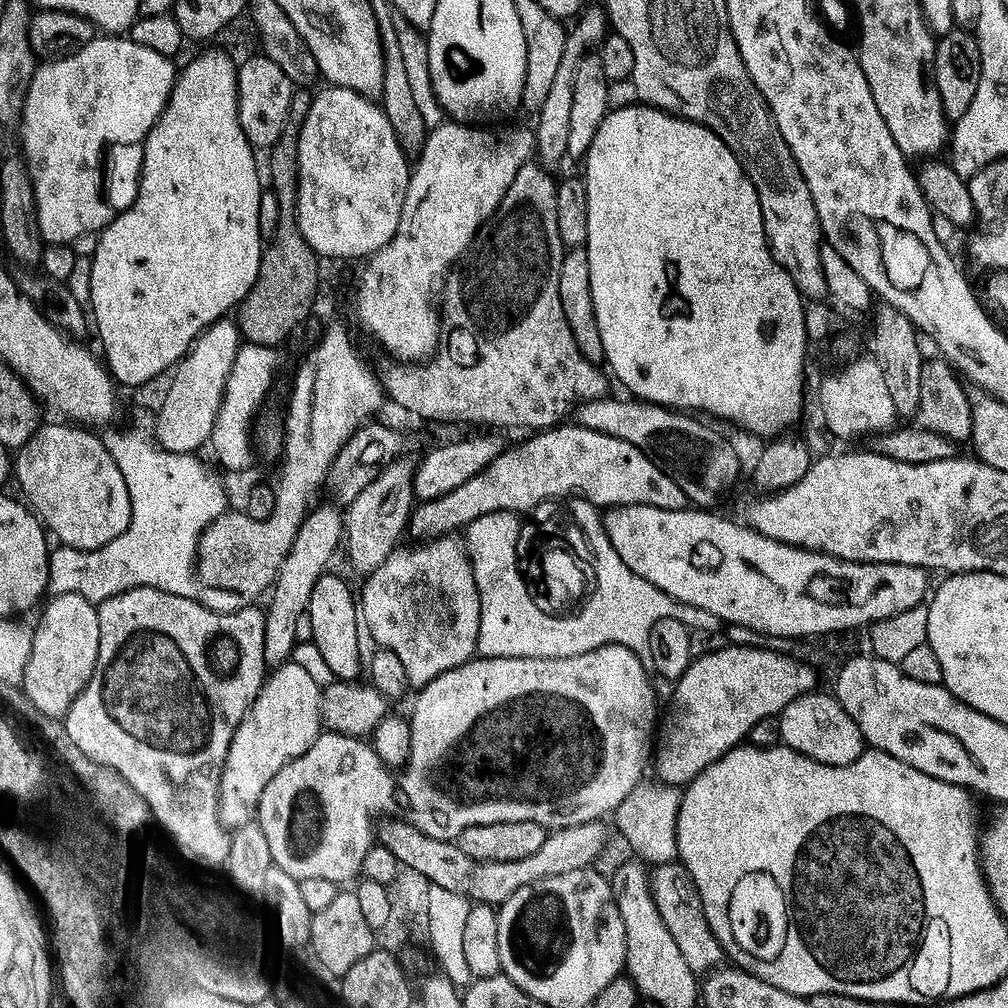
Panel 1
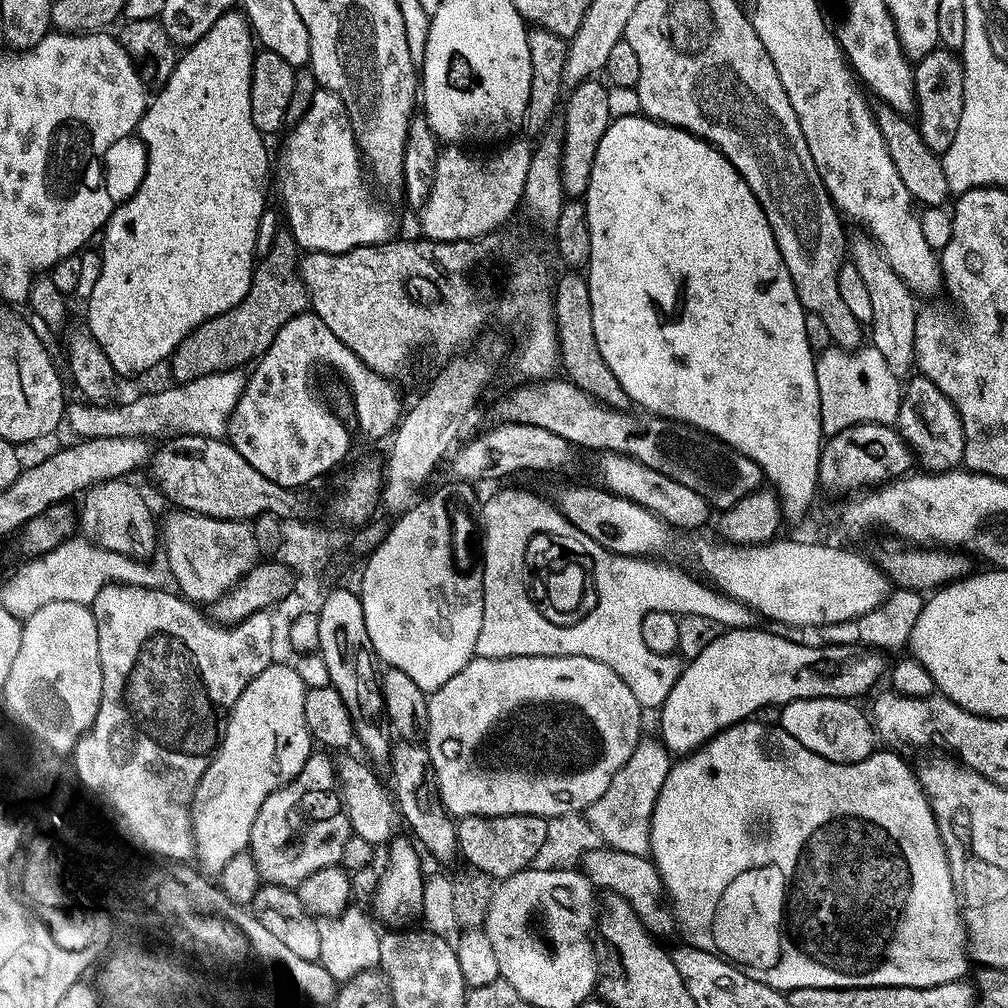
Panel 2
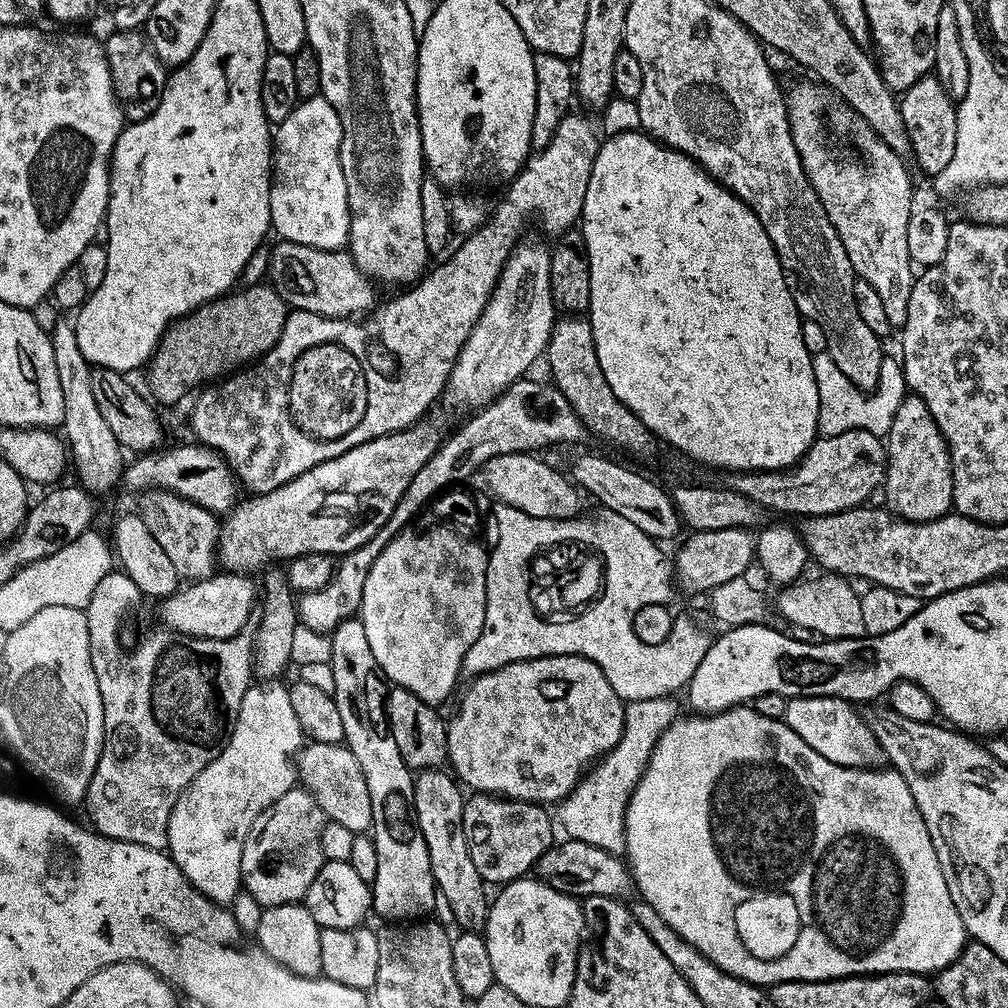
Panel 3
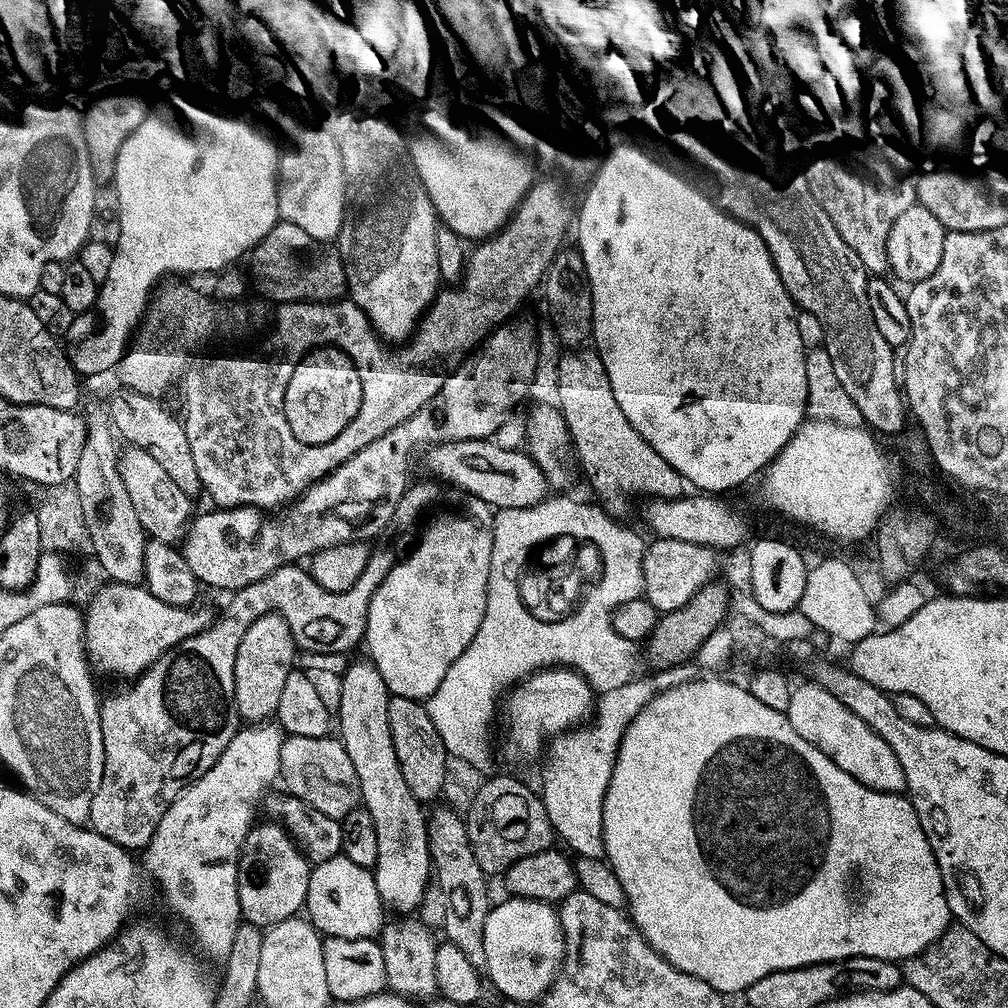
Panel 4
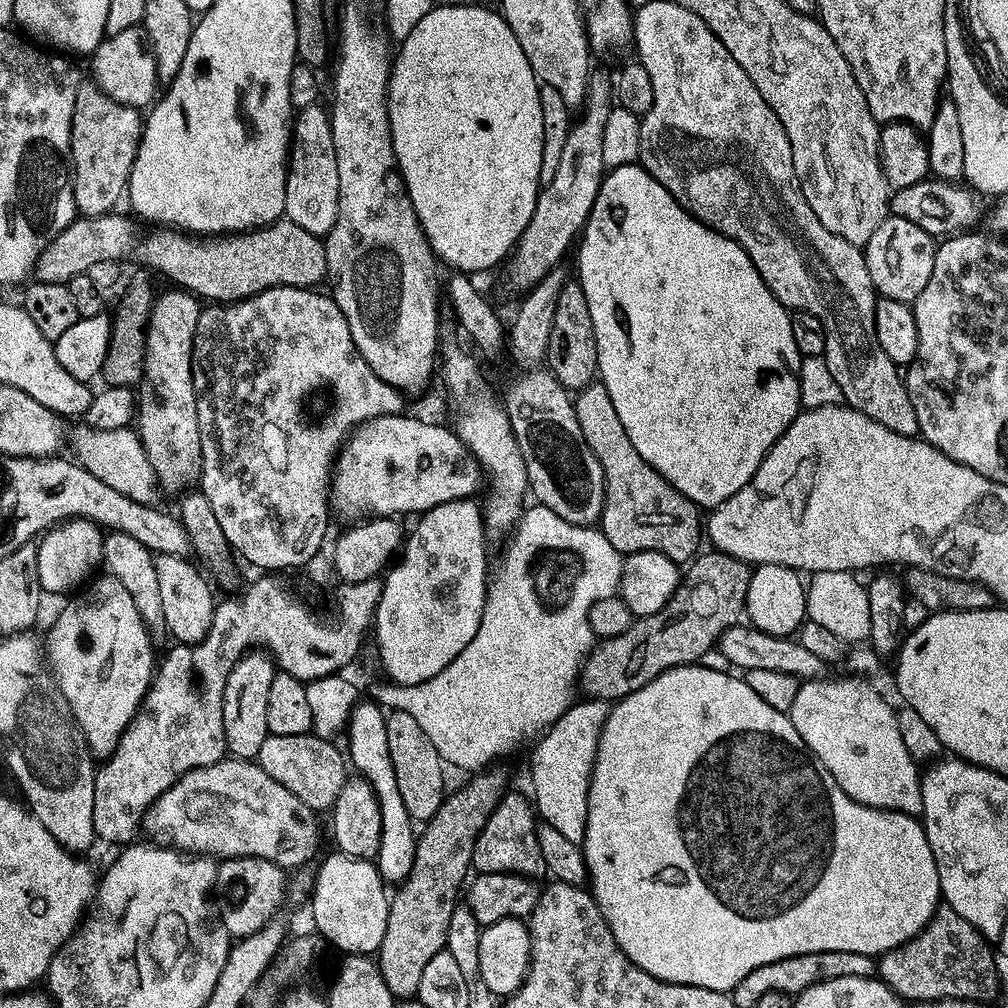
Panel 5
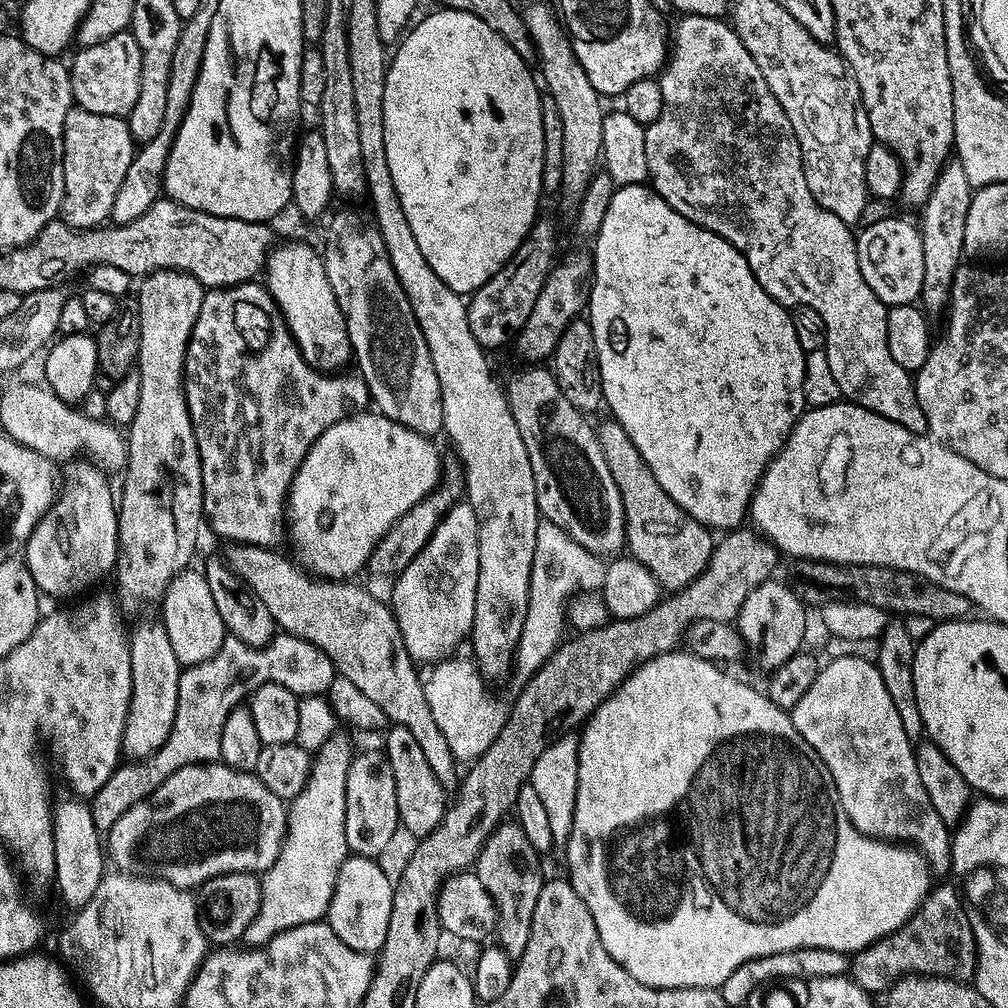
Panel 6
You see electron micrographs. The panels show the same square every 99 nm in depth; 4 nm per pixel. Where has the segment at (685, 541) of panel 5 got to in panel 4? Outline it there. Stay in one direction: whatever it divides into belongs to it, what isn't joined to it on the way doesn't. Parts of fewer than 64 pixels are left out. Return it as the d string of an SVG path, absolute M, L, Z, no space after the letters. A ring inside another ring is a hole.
M595 351L572 352L556 364L556 400L570 430L576 459L588 484L603 503L616 504L627 496L654 500L679 500L685 495L686 481L666 458L654 451L634 430L614 398L604 364Z

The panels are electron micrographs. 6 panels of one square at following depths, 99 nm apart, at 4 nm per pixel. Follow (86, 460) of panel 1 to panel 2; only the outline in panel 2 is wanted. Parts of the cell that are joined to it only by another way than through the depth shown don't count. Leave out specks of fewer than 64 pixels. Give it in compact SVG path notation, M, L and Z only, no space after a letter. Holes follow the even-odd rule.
M127 479L103 480L94 484L83 493L84 501L78 504L78 528L83 539L95 542L102 548L109 548L123 556L130 556L137 560L147 561L148 555L158 548L158 520L152 517L152 508L144 501L144 496L132 484L127 484Z

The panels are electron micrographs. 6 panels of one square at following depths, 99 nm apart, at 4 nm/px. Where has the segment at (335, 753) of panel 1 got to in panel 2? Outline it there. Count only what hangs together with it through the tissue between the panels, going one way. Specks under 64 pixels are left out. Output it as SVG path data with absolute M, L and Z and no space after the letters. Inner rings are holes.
M313 754L289 784L274 790L274 794L270 794L266 802L262 802L262 810L258 810L258 818L254 818L250 853L260 872L261 881L278 884L281 888L295 889L306 878L310 878L314 870L339 865L343 858L343 847L351 835L353 830L348 824L348 815L340 803L334 760Z

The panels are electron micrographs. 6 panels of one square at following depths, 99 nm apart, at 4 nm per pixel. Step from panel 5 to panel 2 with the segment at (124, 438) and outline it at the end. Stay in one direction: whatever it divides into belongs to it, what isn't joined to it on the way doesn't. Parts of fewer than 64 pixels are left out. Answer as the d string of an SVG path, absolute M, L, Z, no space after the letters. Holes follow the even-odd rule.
M172 510L172 513L162 520L162 552L163 548L164 556L168 559L168 568L172 571L172 580L177 584L175 587L178 589L179 595L200 606L215 604L218 598L227 594L258 563L256 536L247 523L239 520L219 520L183 510Z

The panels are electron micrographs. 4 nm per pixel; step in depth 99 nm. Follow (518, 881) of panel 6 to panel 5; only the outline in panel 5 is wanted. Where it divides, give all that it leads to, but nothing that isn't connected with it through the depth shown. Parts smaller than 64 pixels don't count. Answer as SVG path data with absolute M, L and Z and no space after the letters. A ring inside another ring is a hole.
M509 791L500 799L476 839L472 855L475 867L480 872L510 872L525 878L543 877L546 869L542 862L542 850L538 848L537 823L533 801L527 795L519 796Z

